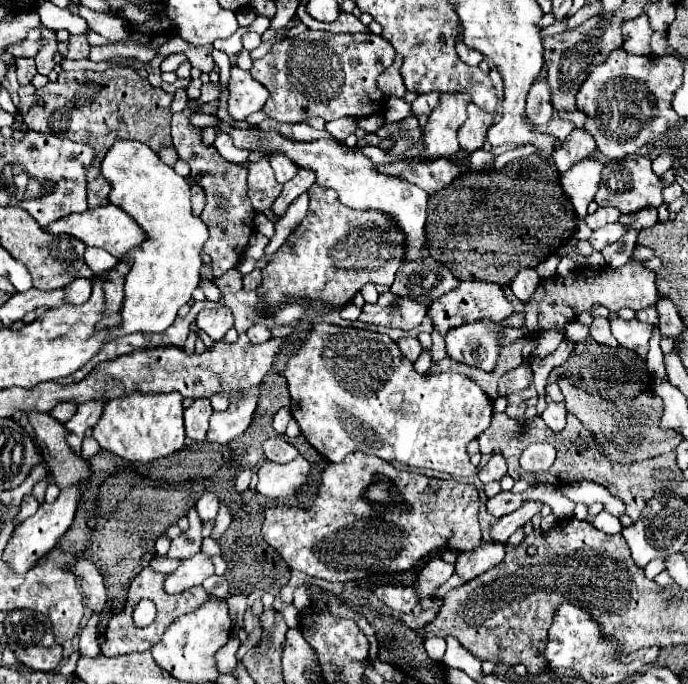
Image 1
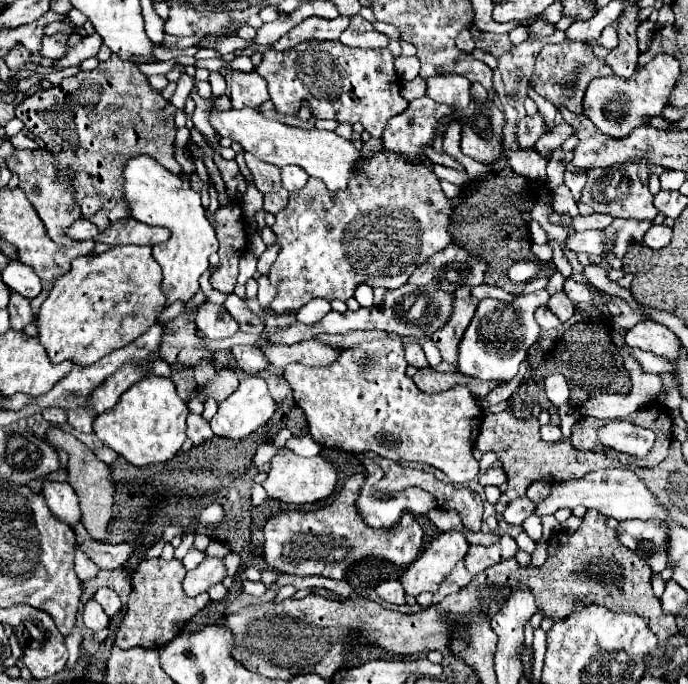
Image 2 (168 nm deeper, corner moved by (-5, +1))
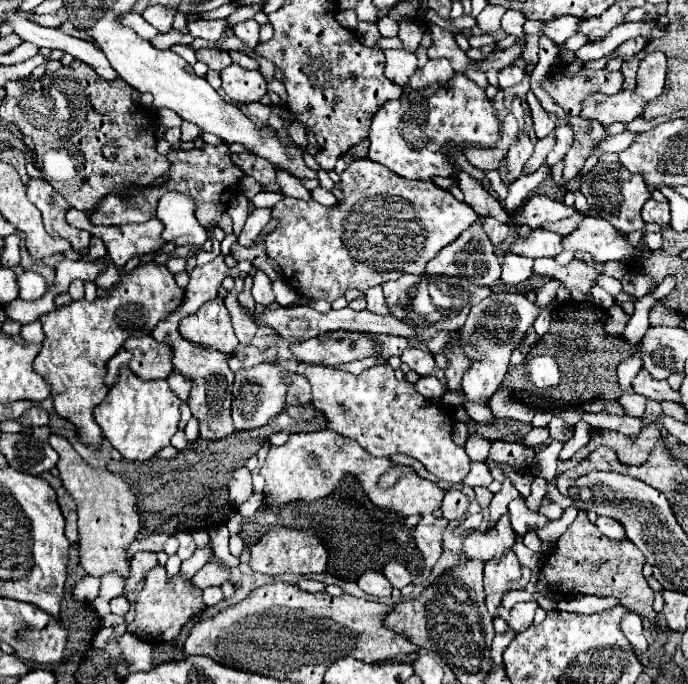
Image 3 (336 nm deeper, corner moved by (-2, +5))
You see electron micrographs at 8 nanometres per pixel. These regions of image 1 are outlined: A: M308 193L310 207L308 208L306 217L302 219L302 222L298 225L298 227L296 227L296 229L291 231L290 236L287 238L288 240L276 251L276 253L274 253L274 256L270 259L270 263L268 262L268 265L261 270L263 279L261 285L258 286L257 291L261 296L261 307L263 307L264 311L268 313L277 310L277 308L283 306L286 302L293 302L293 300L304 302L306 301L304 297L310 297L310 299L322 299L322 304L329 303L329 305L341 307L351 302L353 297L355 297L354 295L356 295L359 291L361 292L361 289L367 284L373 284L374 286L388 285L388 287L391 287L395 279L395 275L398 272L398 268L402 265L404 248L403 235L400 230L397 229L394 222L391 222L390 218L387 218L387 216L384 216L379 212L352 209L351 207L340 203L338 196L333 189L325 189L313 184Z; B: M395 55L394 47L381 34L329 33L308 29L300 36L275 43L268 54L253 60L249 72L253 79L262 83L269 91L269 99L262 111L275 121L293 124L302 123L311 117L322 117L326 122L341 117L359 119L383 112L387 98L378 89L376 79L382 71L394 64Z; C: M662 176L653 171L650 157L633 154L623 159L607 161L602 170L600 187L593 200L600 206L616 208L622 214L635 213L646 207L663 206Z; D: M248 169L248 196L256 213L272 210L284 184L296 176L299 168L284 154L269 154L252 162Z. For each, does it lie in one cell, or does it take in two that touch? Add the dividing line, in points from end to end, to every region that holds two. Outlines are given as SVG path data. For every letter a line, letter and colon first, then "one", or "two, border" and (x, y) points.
A: one
B: one
C: one
D: two, border (267, 155), (274, 177), (283, 185)

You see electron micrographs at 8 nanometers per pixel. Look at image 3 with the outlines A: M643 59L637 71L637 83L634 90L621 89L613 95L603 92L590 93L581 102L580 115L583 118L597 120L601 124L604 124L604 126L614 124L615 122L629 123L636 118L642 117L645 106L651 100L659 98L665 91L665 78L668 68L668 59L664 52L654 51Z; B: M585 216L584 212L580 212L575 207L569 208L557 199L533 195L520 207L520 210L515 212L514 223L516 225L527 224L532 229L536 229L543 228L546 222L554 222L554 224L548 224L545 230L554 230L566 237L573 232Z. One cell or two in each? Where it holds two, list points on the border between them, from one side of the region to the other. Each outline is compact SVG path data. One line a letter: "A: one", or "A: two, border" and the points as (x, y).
A: one
B: two, border (583, 216), (579, 214), (563, 217), (554, 222)

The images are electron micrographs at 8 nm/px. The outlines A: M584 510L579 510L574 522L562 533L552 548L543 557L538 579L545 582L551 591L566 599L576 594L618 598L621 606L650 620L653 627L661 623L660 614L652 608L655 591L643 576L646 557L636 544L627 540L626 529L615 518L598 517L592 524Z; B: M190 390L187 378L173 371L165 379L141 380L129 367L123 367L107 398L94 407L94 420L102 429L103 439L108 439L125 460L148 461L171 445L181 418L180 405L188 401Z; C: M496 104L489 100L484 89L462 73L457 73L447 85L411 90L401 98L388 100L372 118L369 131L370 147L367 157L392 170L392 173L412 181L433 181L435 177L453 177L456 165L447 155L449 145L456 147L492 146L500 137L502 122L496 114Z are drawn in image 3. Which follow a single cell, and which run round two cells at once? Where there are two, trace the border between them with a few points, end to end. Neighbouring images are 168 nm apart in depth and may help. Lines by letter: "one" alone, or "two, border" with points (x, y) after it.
A: two, border (595, 523), (599, 530), (607, 537), (616, 540), (626, 539)
B: two, border (165, 379), (167, 385), (183, 400)
C: one

